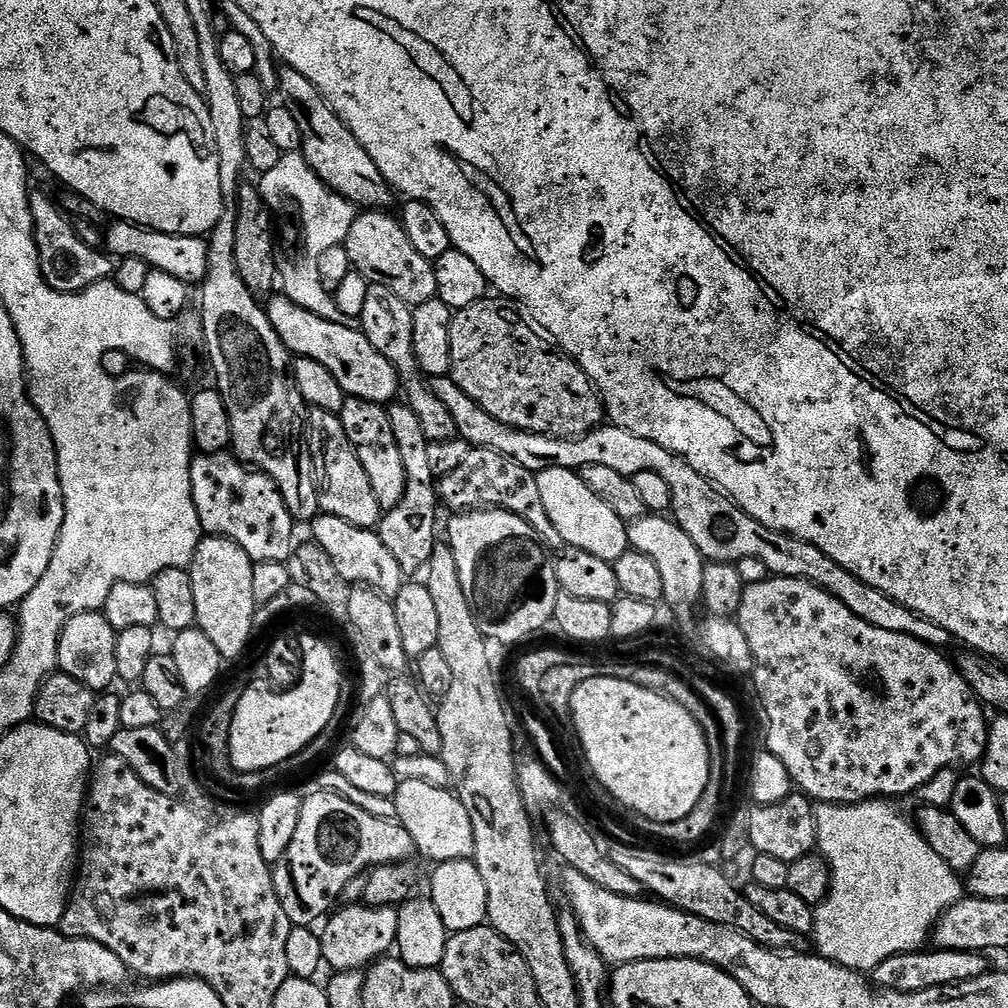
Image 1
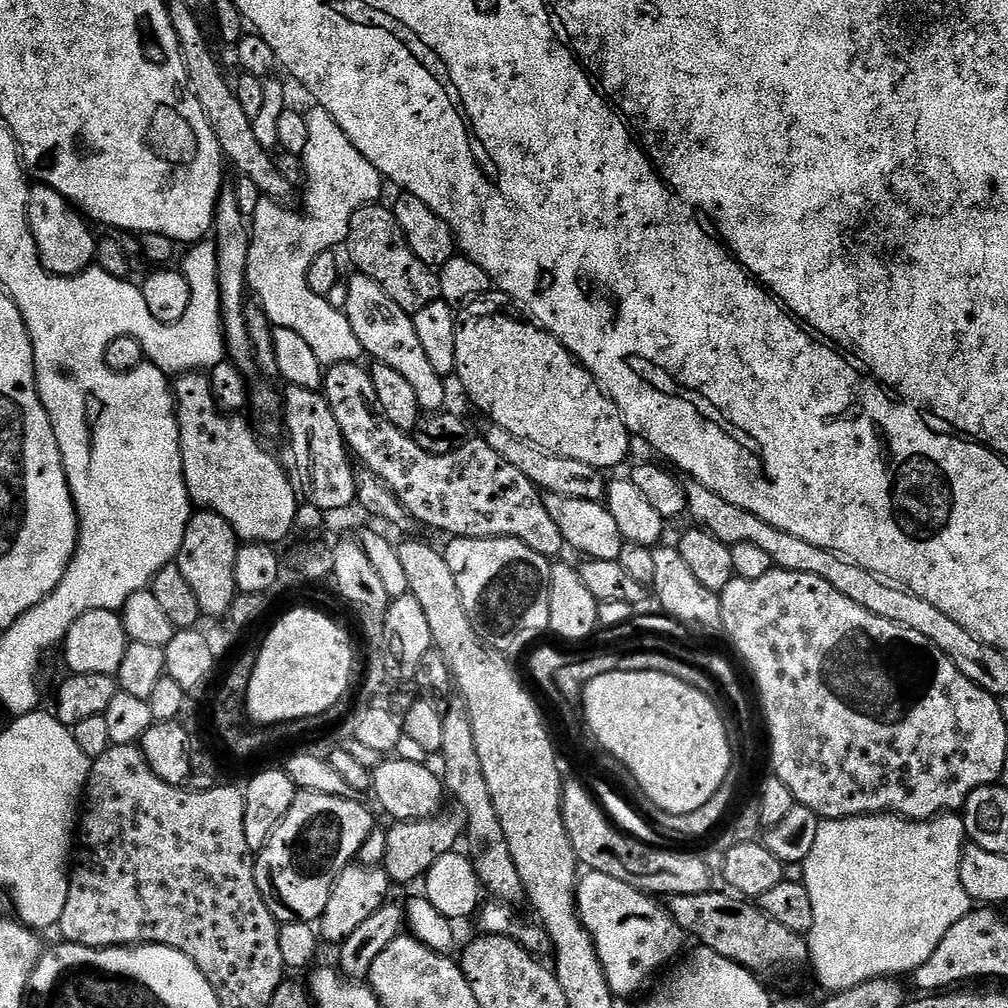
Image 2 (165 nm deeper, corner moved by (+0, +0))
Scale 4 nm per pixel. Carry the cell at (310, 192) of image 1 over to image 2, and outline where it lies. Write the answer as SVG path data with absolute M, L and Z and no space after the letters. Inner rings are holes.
M312 106L306 112L306 131L310 133L310 139L306 141L306 150L302 157L304 162L304 212L295 212L281 201L267 198L257 199L256 209L250 212L250 239L248 242L248 270L246 284L254 295L255 303L260 304L269 318L273 328L285 328L294 330L305 339L310 350L317 355L320 364L332 367L342 362L357 363L364 356L364 351L358 338L354 335L354 329L344 317L341 309L330 306L327 296L314 294L306 282L306 274L310 270L310 262L318 258L318 254L339 249L348 239L350 230L350 218L359 208L365 208L367 204L377 203L384 192L386 181L380 175L380 171L364 157L346 138L342 126L334 122L334 118L327 110L319 106Z

